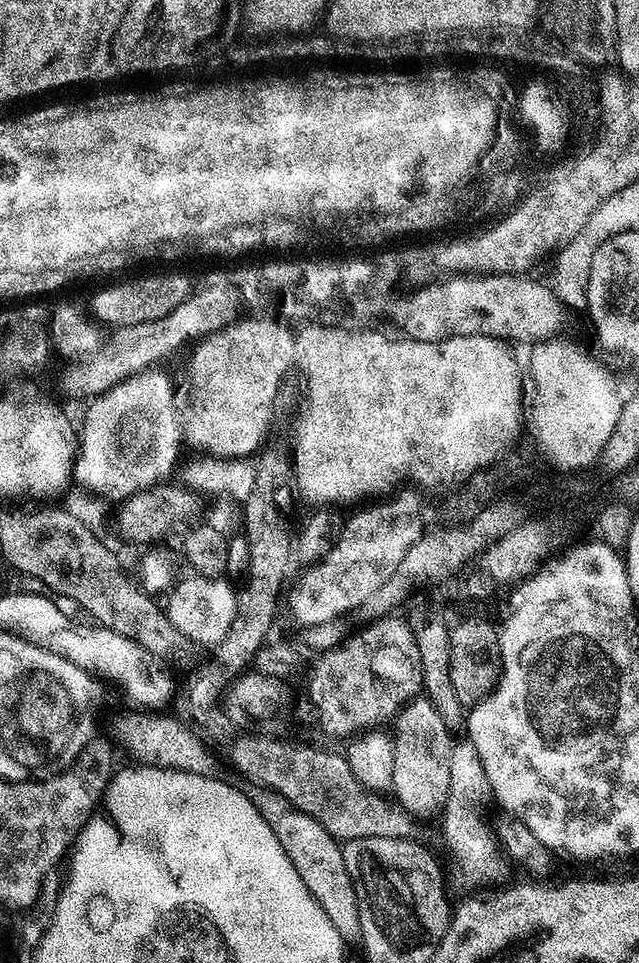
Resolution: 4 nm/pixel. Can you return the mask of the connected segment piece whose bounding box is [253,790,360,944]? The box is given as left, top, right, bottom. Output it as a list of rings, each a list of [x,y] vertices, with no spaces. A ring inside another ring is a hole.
[[[260,790],[253,795],[253,800],[256,808],[271,825],[275,836],[282,842],[288,860],[294,862],[304,886],[326,910],[327,917],[338,930],[339,936],[348,944],[352,943],[352,940],[357,941],[360,934],[357,899],[354,898],[350,876],[346,874],[343,847],[339,841],[335,840],[314,817],[296,810],[279,794]]]

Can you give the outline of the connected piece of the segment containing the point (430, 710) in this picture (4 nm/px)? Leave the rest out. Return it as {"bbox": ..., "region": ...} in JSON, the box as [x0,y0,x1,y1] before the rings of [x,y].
{"bbox":[391,696,449,818],"region":[[[419,696],[401,709],[393,725],[395,756],[391,772],[392,794],[404,811],[411,811],[418,818],[434,813],[437,815],[443,809],[449,794],[449,768],[432,750],[432,739],[438,734],[436,723],[440,719],[441,713],[429,698]]]}

